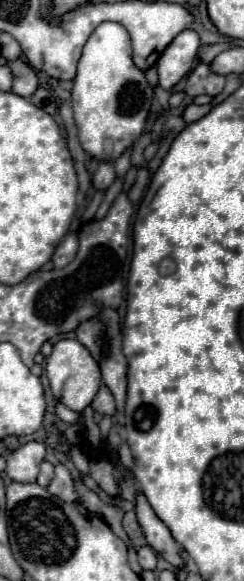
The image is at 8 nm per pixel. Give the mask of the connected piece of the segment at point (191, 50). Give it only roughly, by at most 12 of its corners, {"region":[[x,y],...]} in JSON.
{"region":[[179,33],[157,61],[159,87],[171,89],[193,69],[201,43]]}

